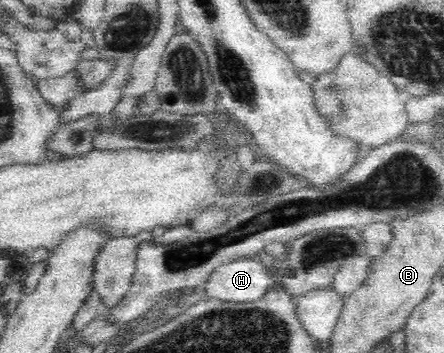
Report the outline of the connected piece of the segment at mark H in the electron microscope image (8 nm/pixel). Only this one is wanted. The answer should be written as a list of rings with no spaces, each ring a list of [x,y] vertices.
[[[239,257],[211,271],[205,285],[206,295],[211,299],[247,303],[261,299],[269,290],[271,279],[258,258]]]

